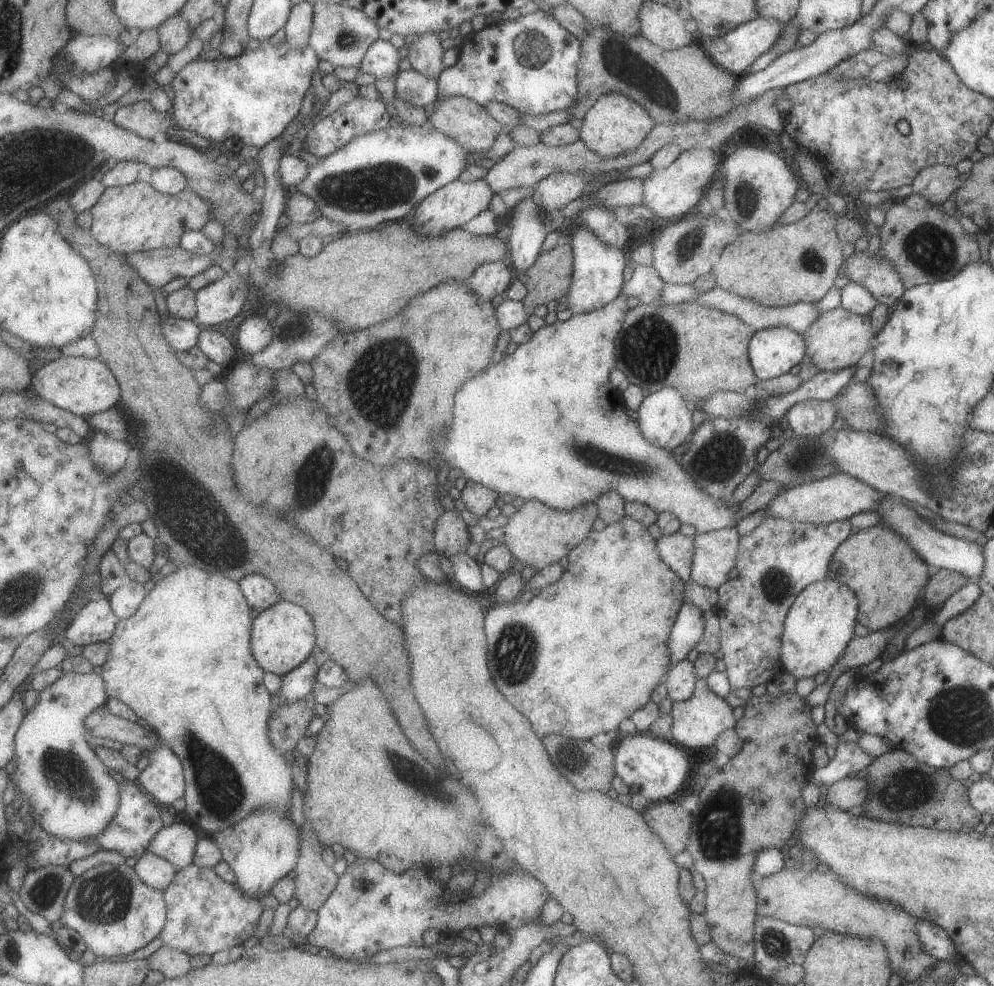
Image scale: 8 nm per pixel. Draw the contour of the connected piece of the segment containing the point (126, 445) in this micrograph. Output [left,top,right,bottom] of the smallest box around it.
[89,430,136,476]

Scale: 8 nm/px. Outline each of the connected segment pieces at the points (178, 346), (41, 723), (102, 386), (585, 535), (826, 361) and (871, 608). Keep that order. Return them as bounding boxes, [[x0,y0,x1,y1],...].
[[162,315,203,352],[10,673,121,842],[32,356,121,417],[502,500,598,571],[804,307,875,371],[826,524,931,631]]

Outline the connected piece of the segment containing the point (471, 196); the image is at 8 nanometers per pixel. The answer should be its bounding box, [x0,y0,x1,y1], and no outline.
[413,178,495,236]

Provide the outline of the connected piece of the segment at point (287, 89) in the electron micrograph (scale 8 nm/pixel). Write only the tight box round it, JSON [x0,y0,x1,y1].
[171,39,320,150]

